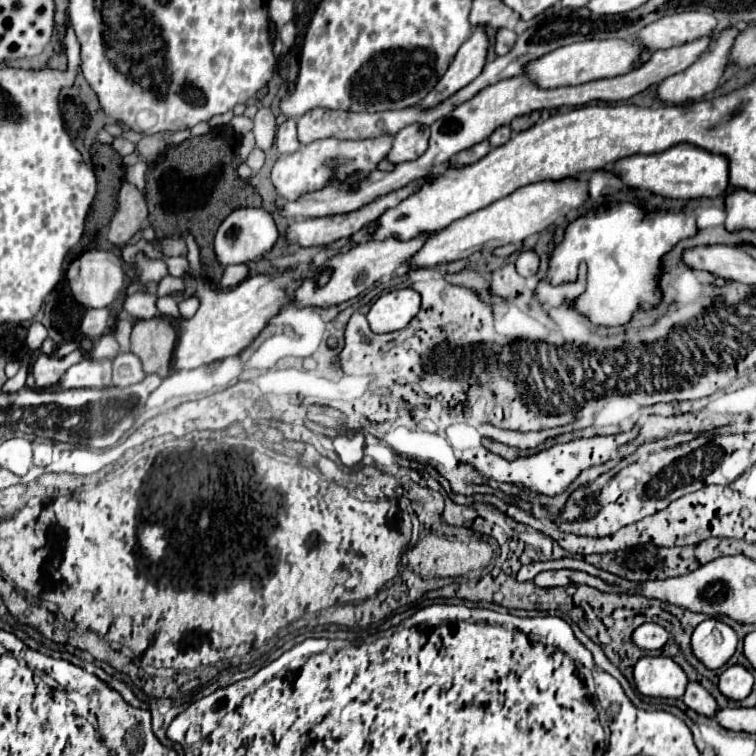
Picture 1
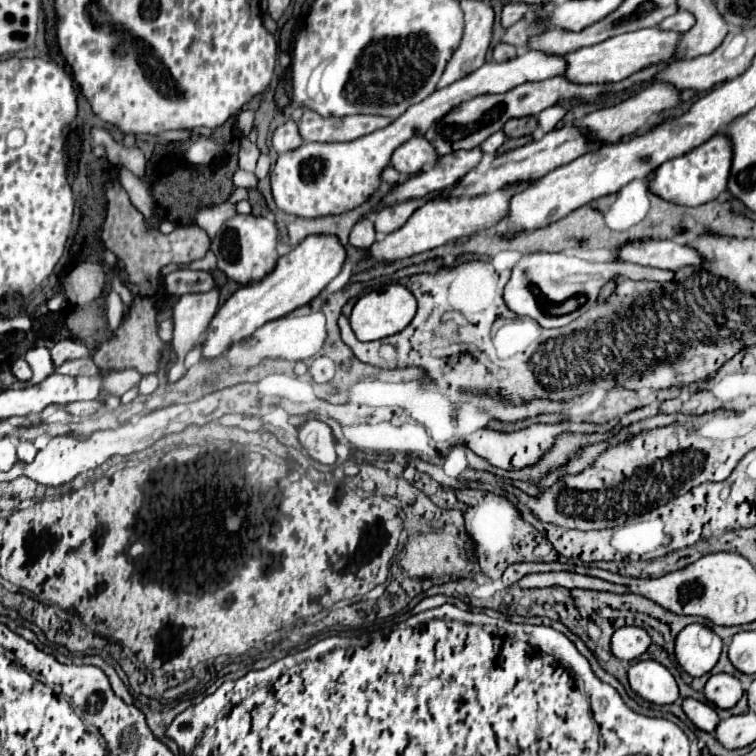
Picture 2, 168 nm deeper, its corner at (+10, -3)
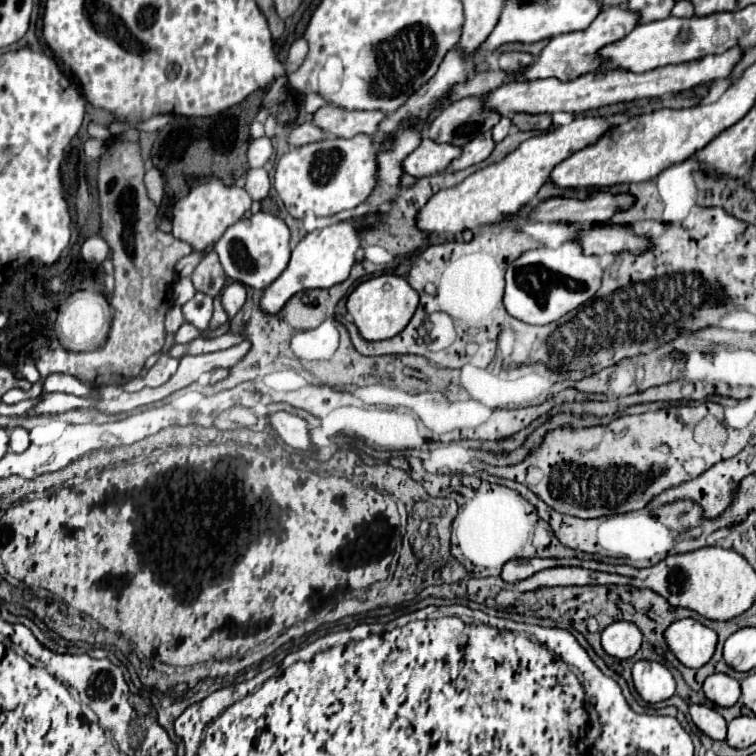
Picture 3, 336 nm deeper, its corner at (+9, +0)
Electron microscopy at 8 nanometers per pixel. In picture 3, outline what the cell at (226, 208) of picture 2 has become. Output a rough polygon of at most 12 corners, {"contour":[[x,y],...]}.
{"contour":[[200,181],[176,201],[172,235],[214,245],[250,209],[242,187]]}

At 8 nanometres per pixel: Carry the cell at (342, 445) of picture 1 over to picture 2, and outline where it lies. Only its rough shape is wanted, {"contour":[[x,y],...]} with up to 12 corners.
{"contour":[[319,420],[303,422],[297,438],[313,460],[337,460],[331,428]]}

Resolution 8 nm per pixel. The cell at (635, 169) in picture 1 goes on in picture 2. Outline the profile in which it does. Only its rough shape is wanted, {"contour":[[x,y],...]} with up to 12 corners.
{"contour":[[719,132],[661,164],[649,190],[701,206],[727,188],[733,142]]}

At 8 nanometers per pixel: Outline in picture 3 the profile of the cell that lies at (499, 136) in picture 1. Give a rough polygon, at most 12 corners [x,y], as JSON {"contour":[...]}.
{"contour":[[502,117],[492,129],[492,139],[496,143],[508,135],[510,119]]}

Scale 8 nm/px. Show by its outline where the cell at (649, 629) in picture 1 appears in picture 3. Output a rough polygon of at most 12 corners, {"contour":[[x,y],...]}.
{"contour":[[630,621],[604,629],[602,647],[616,659],[636,655],[642,631]]}

